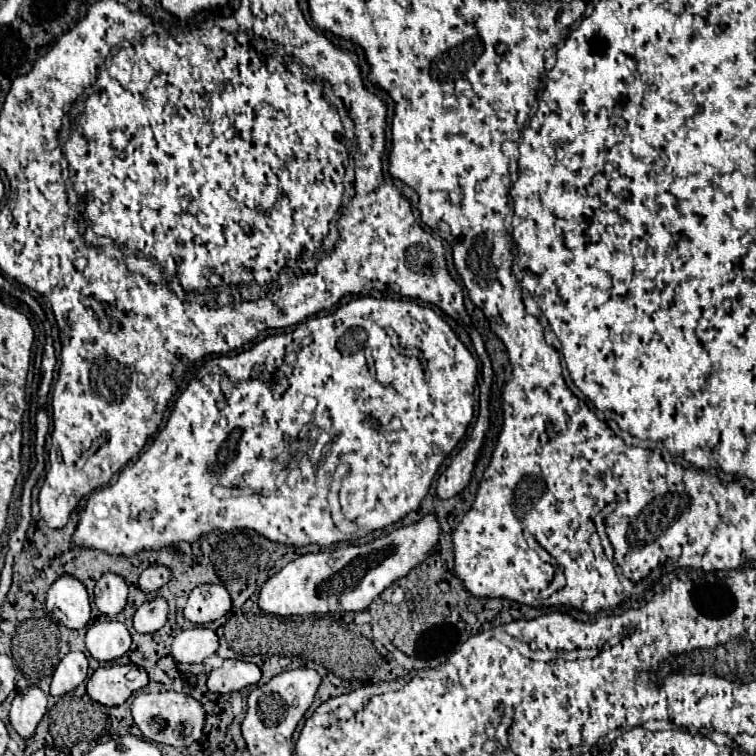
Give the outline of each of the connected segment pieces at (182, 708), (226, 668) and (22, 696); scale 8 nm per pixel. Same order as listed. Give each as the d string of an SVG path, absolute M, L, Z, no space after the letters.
M175 691L163 693L137 693L133 701L133 719L141 729L145 739L171 745L171 747L187 747L201 737L201 729L205 723L205 711L193 697Z
M227 659L219 669L213 669L207 679L207 689L211 693L231 693L249 685L255 685L261 679L261 671L253 663L239 659Z
M29 687L15 695L9 711L9 723L23 739L29 739L35 735L35 729L45 713L47 713L45 693L39 687Z

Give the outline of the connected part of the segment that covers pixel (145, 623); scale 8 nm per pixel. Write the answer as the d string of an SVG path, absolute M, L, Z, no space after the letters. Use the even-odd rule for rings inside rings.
M153 599L143 603L133 617L133 627L137 633L157 633L167 623L167 603L165 599Z

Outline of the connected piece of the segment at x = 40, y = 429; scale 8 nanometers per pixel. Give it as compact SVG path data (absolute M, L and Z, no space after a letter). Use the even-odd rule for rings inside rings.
M39 411L39 413L37 413L37 447L43 447L43 439L45 439L45 443L46 443L46 437L47 434L49 433L50 424L51 424L51 420L47 412Z

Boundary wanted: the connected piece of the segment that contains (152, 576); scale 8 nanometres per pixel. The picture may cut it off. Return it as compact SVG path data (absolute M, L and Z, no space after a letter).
M147 567L139 577L139 589L143 593L155 593L165 583L169 583L169 577L171 573L167 567Z

